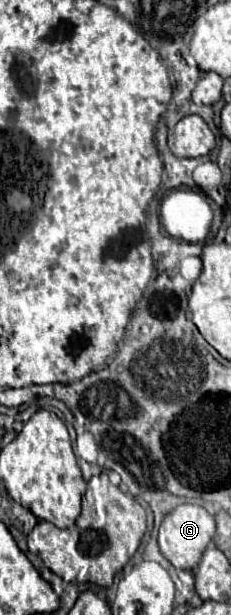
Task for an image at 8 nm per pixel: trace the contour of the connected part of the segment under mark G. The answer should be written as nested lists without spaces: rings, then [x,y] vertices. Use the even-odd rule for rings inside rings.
[[[181,504],[173,512],[169,512],[159,528],[159,550],[161,554],[175,566],[183,570],[191,570],[199,564],[203,550],[211,542],[215,534],[215,518],[197,504]]]

